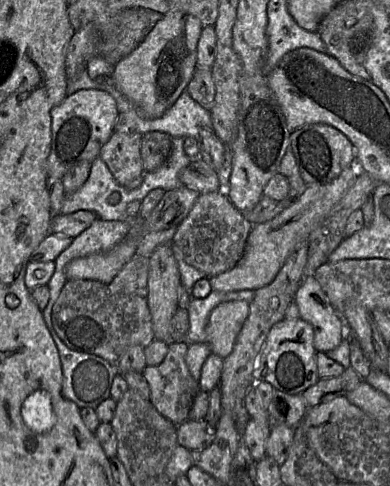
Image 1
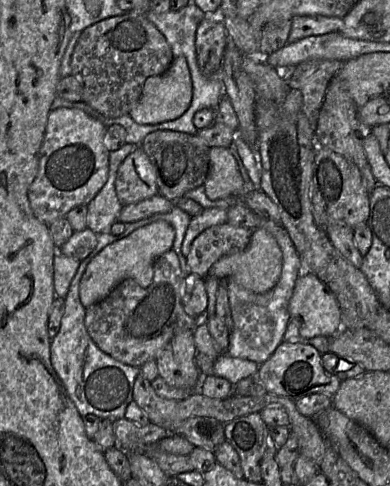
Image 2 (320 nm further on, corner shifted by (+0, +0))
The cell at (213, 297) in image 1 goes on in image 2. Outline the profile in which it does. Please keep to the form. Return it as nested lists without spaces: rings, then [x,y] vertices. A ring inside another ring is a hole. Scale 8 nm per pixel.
[[[263,219],[260,227],[267,230],[277,241],[282,252],[282,269],[277,284],[265,293],[255,293],[241,287],[233,279],[227,279],[229,305],[232,317],[230,342],[227,355],[254,361],[259,365],[265,362],[284,341],[284,334],[291,319],[288,303],[295,282],[302,272],[302,263],[289,235],[280,223]]]

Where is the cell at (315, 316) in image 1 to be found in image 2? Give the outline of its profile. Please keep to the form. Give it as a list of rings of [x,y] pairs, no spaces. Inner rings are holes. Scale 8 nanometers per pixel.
[[[311,272],[299,274],[288,311],[302,339],[331,337],[341,329],[341,312],[335,295]]]

